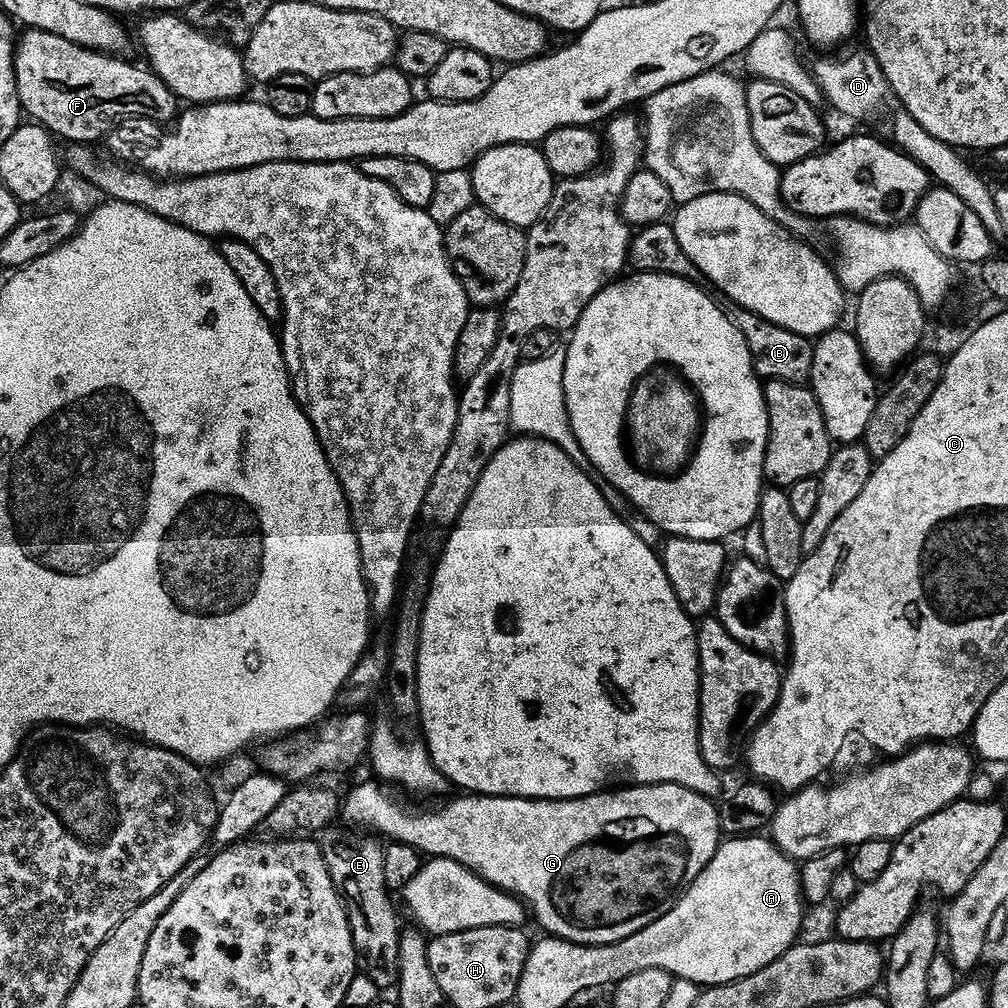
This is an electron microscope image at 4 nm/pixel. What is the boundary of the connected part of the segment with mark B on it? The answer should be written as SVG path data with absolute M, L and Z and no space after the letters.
M671 223L646 224L633 231L628 242L628 264L634 266L636 272L664 272L667 276L683 276L685 280L699 284L716 301L722 314L726 314L726 318L730 318L732 325L742 334L752 355L752 368L757 376L764 380L785 380L791 384L804 384L809 379L811 363L814 362L813 341L807 336L767 321L716 288L714 282L704 276L702 270L686 256L686 251L679 245Z

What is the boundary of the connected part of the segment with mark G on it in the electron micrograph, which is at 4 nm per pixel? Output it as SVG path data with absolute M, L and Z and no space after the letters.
M375 779L364 780L361 784L356 784L348 792L348 797L346 795L342 800L342 818L344 814L345 825L351 826L356 830L367 830L369 833L375 834L377 837L385 838L384 836L389 836L387 839L389 841L398 843L398 844L409 844L410 847L415 848L417 852L423 854L425 857L431 858L434 856L441 856L442 858L450 858L451 860L457 860L462 866L466 866L474 874L481 876L487 884L492 884L495 888L503 888L517 896L524 901L527 911L530 913L531 919L532 916L537 920L538 923L544 927L543 931L550 936L561 936L564 940L569 940L575 944L613 944L619 940L624 940L628 936L633 936L638 930L642 930L648 925L648 921L657 920L662 914L666 914L670 909L672 909L673 904L676 903L676 899L680 897L681 892L692 883L692 880L701 870L706 866L706 862L710 862L710 858L715 854L716 849L720 847L722 843L722 833L720 831L720 814L717 808L717 805L713 803L711 799L702 794L698 794L694 790L690 790L686 786L678 786L677 784L633 784L631 786L620 786L615 790L605 790L603 792L595 792L589 796L576 796L572 800L529 800L527 796L481 796L479 794L456 794L453 800L445 799L443 802L445 804L440 804L437 808L432 808L427 812L424 808L415 808L412 804L403 804L402 801L396 800L396 796L389 790L383 783L377 782Z

